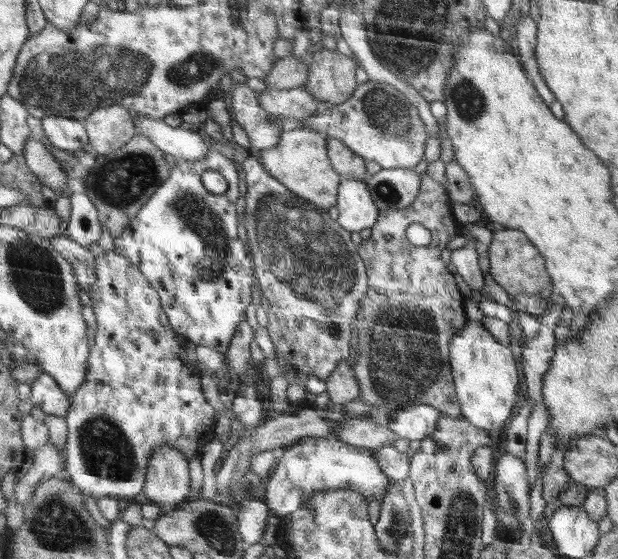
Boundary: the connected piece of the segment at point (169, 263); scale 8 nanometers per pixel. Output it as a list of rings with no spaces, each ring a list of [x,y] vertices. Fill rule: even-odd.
[[[210,140],[210,149],[208,149],[208,155],[204,160],[178,160],[177,164],[171,169],[169,177],[164,181],[164,184],[159,187],[159,190],[154,193],[154,196],[146,203],[146,206],[140,211],[140,214],[130,222],[127,229],[122,236],[114,238],[115,251],[119,252],[122,256],[128,257],[135,265],[138,265],[143,273],[151,280],[151,283],[159,290],[160,296],[163,298],[163,305],[165,312],[167,313],[167,319],[171,320],[172,328],[176,333],[180,333],[180,336],[185,338],[192,346],[204,346],[212,348],[216,352],[226,354],[230,345],[231,336],[236,332],[236,326],[244,320],[244,310],[246,306],[252,302],[252,284],[254,284],[254,272],[252,268],[255,268],[255,264],[252,264],[252,260],[248,258],[246,254],[245,242],[242,239],[238,240],[238,220],[236,220],[236,200],[240,193],[238,192],[238,177],[239,173],[234,165],[234,161],[225,158],[218,150],[219,143],[214,140]],[[205,170],[215,170],[220,172],[222,176],[227,180],[228,188],[226,192],[222,194],[214,194],[208,192],[202,184],[202,173]]]

